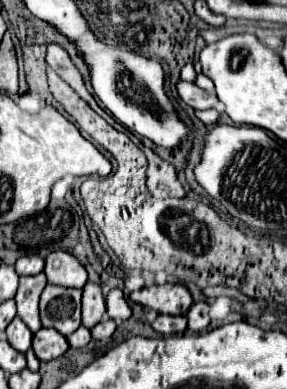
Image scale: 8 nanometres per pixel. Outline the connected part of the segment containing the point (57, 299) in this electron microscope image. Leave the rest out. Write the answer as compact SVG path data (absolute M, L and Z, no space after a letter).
M48 284L40 296L40 318L44 328L54 328L62 336L72 334L80 326L82 290Z

